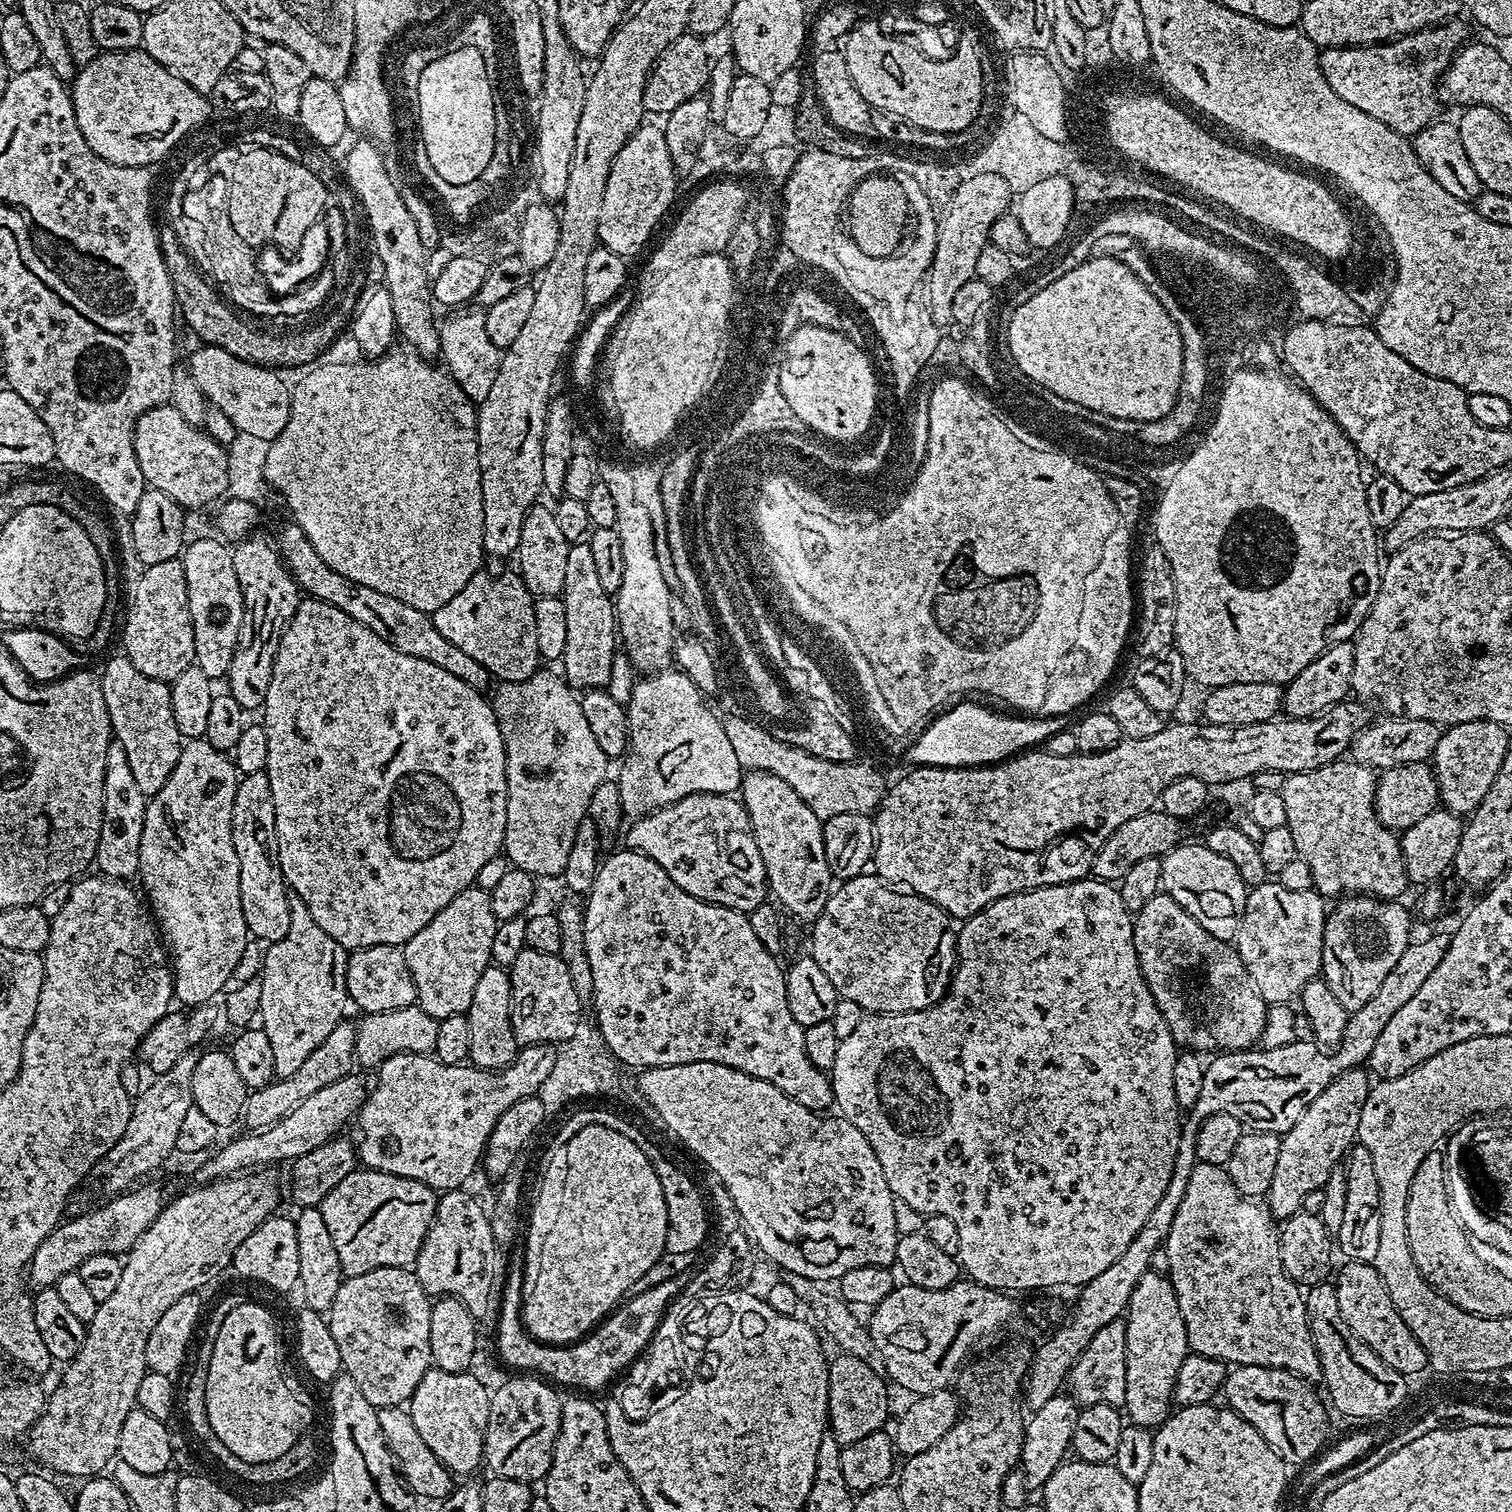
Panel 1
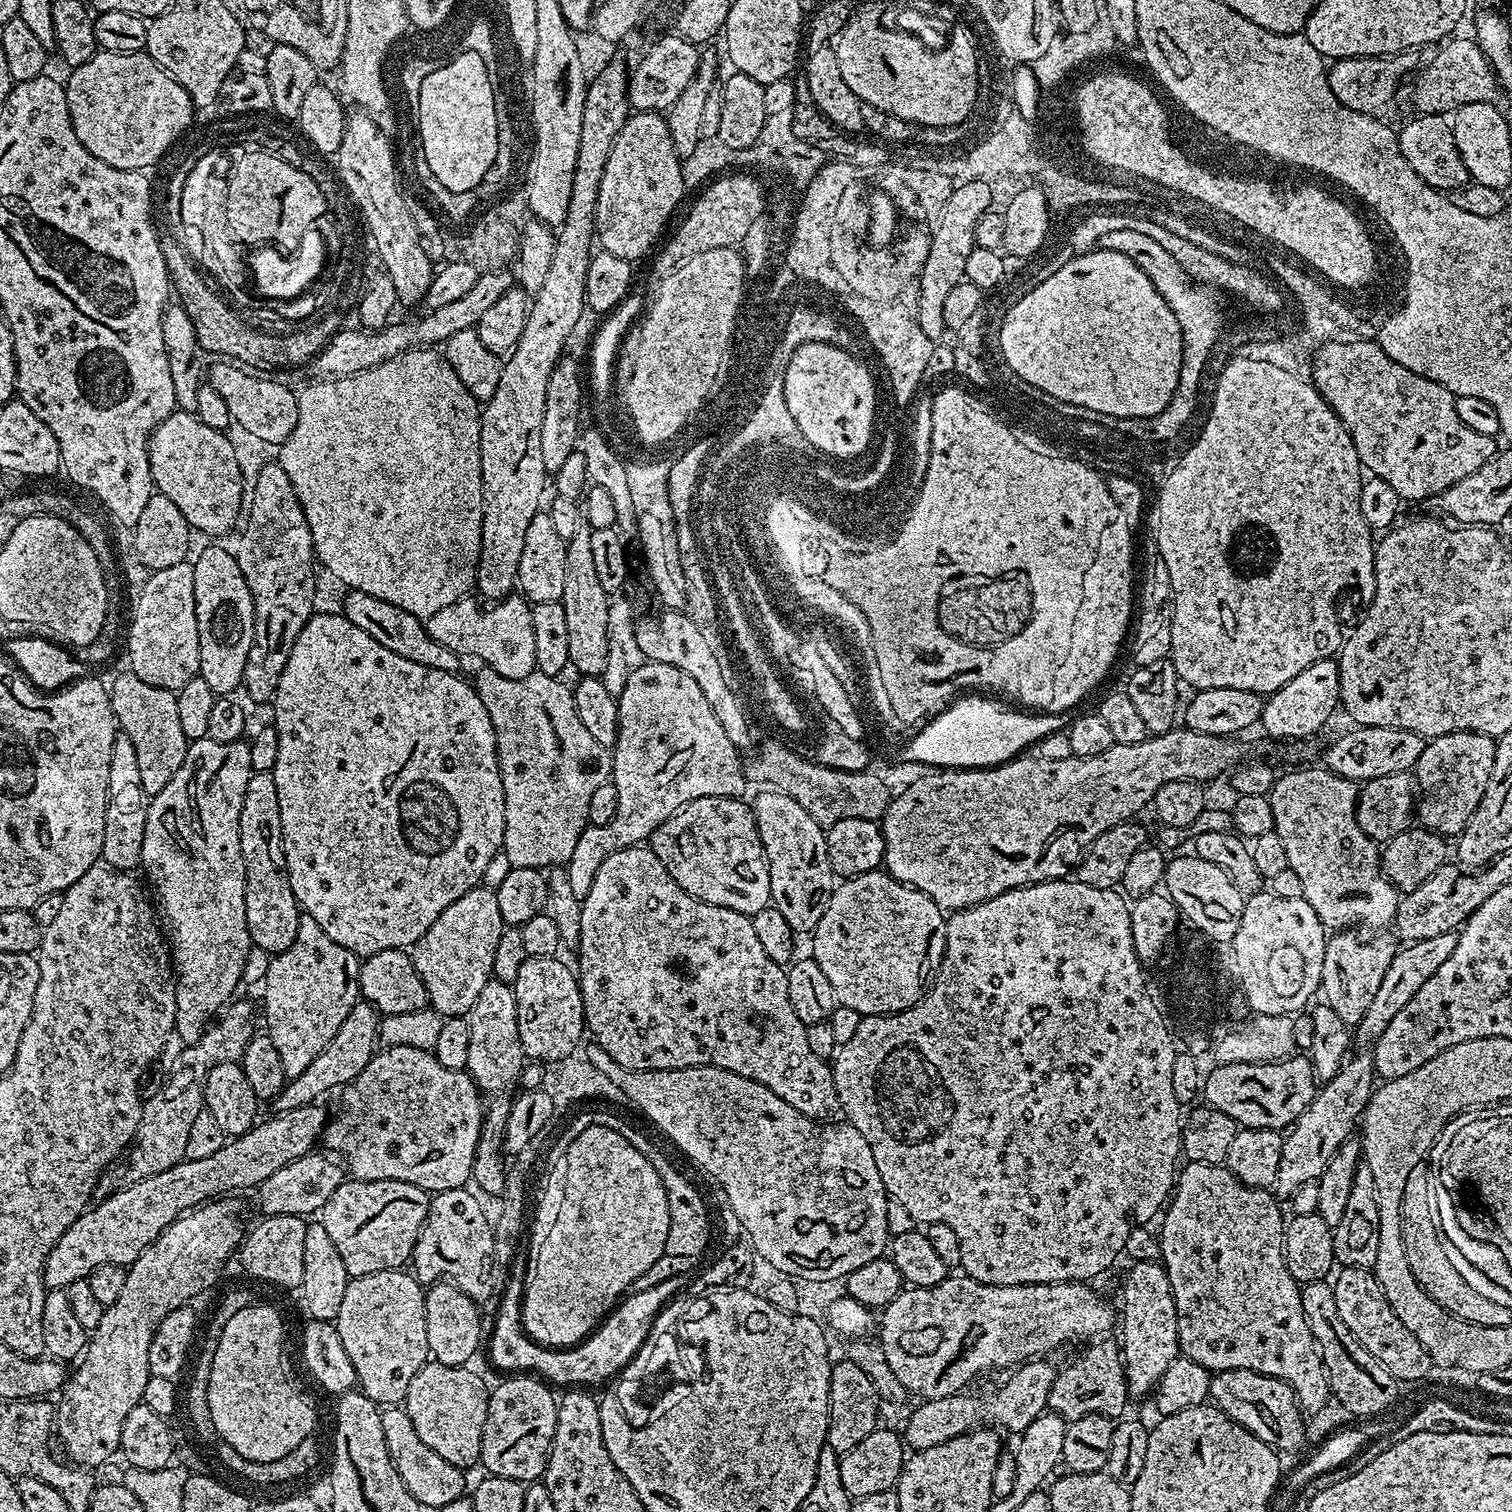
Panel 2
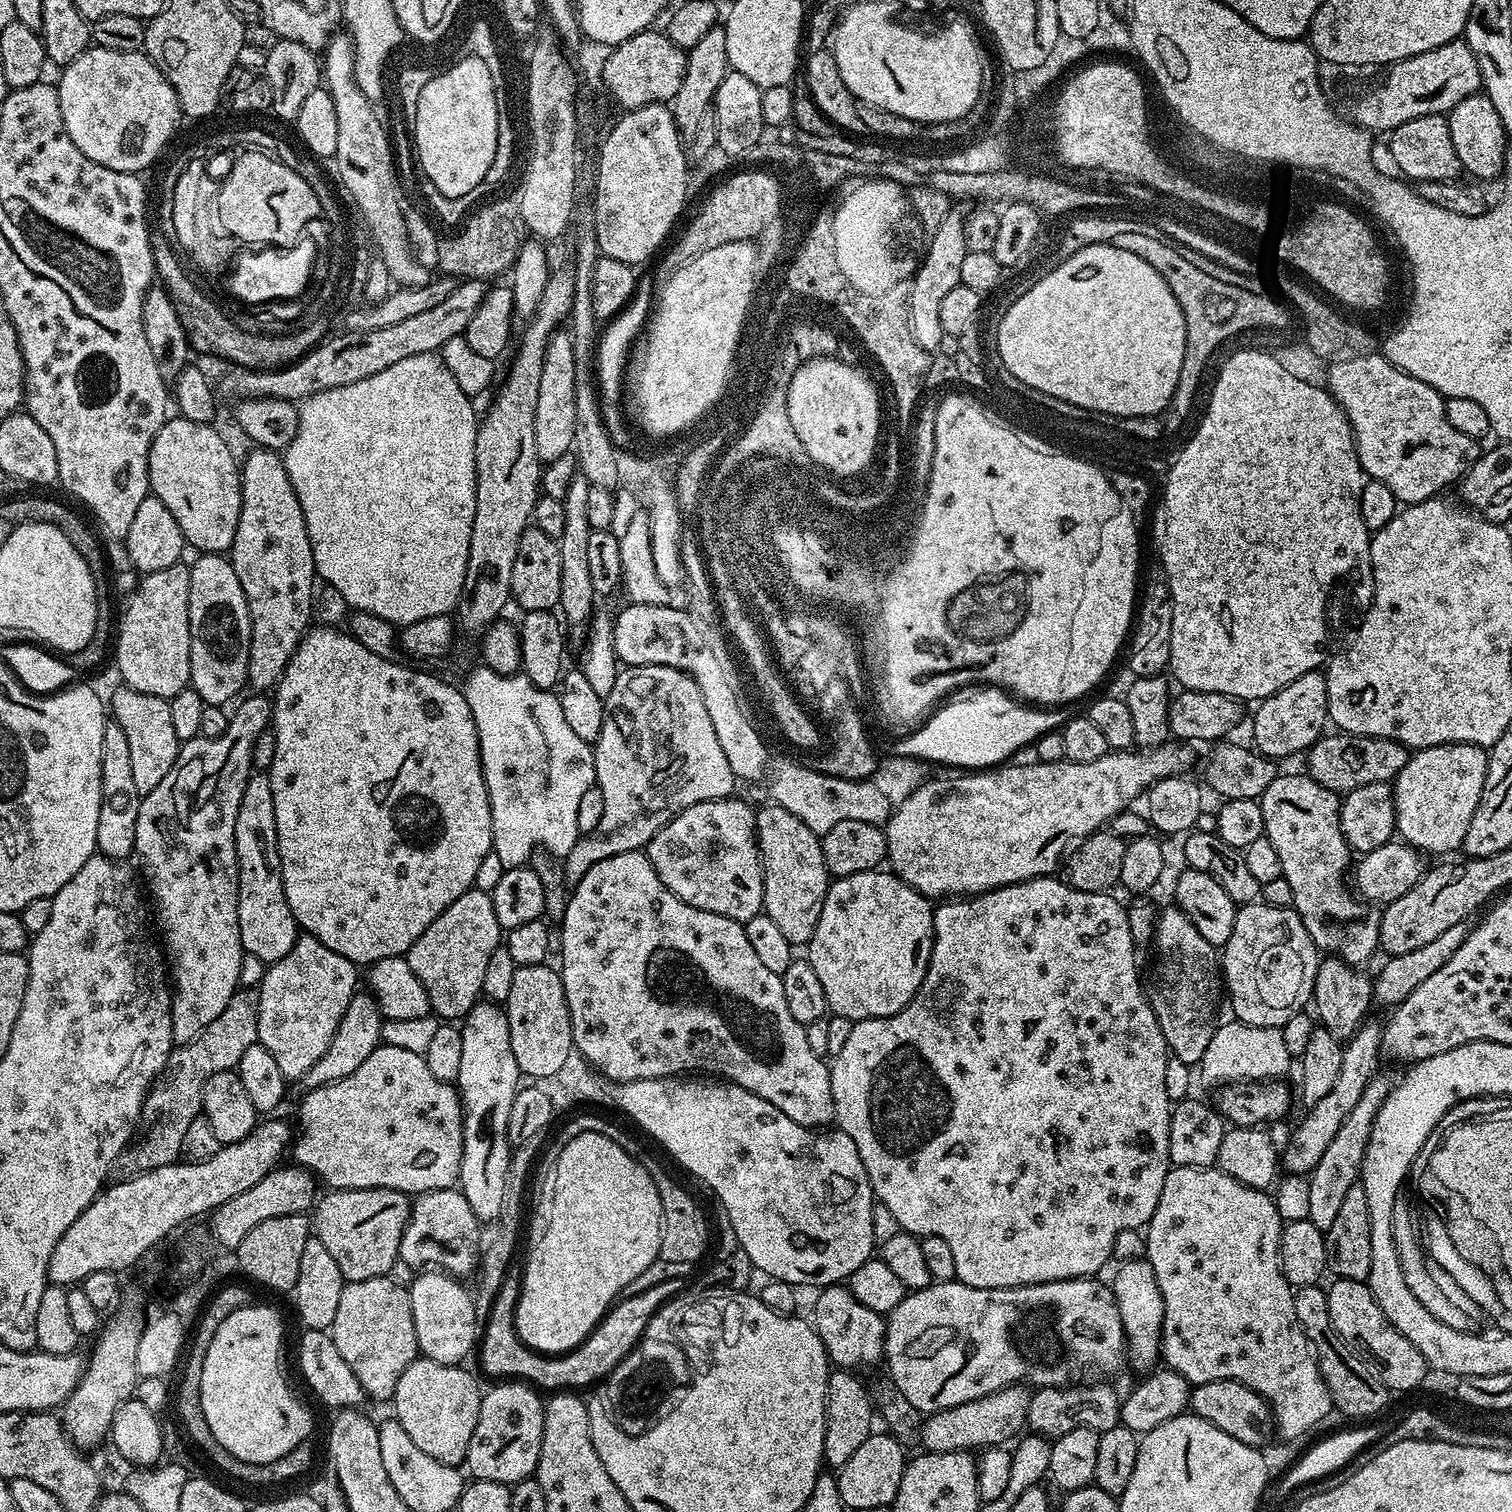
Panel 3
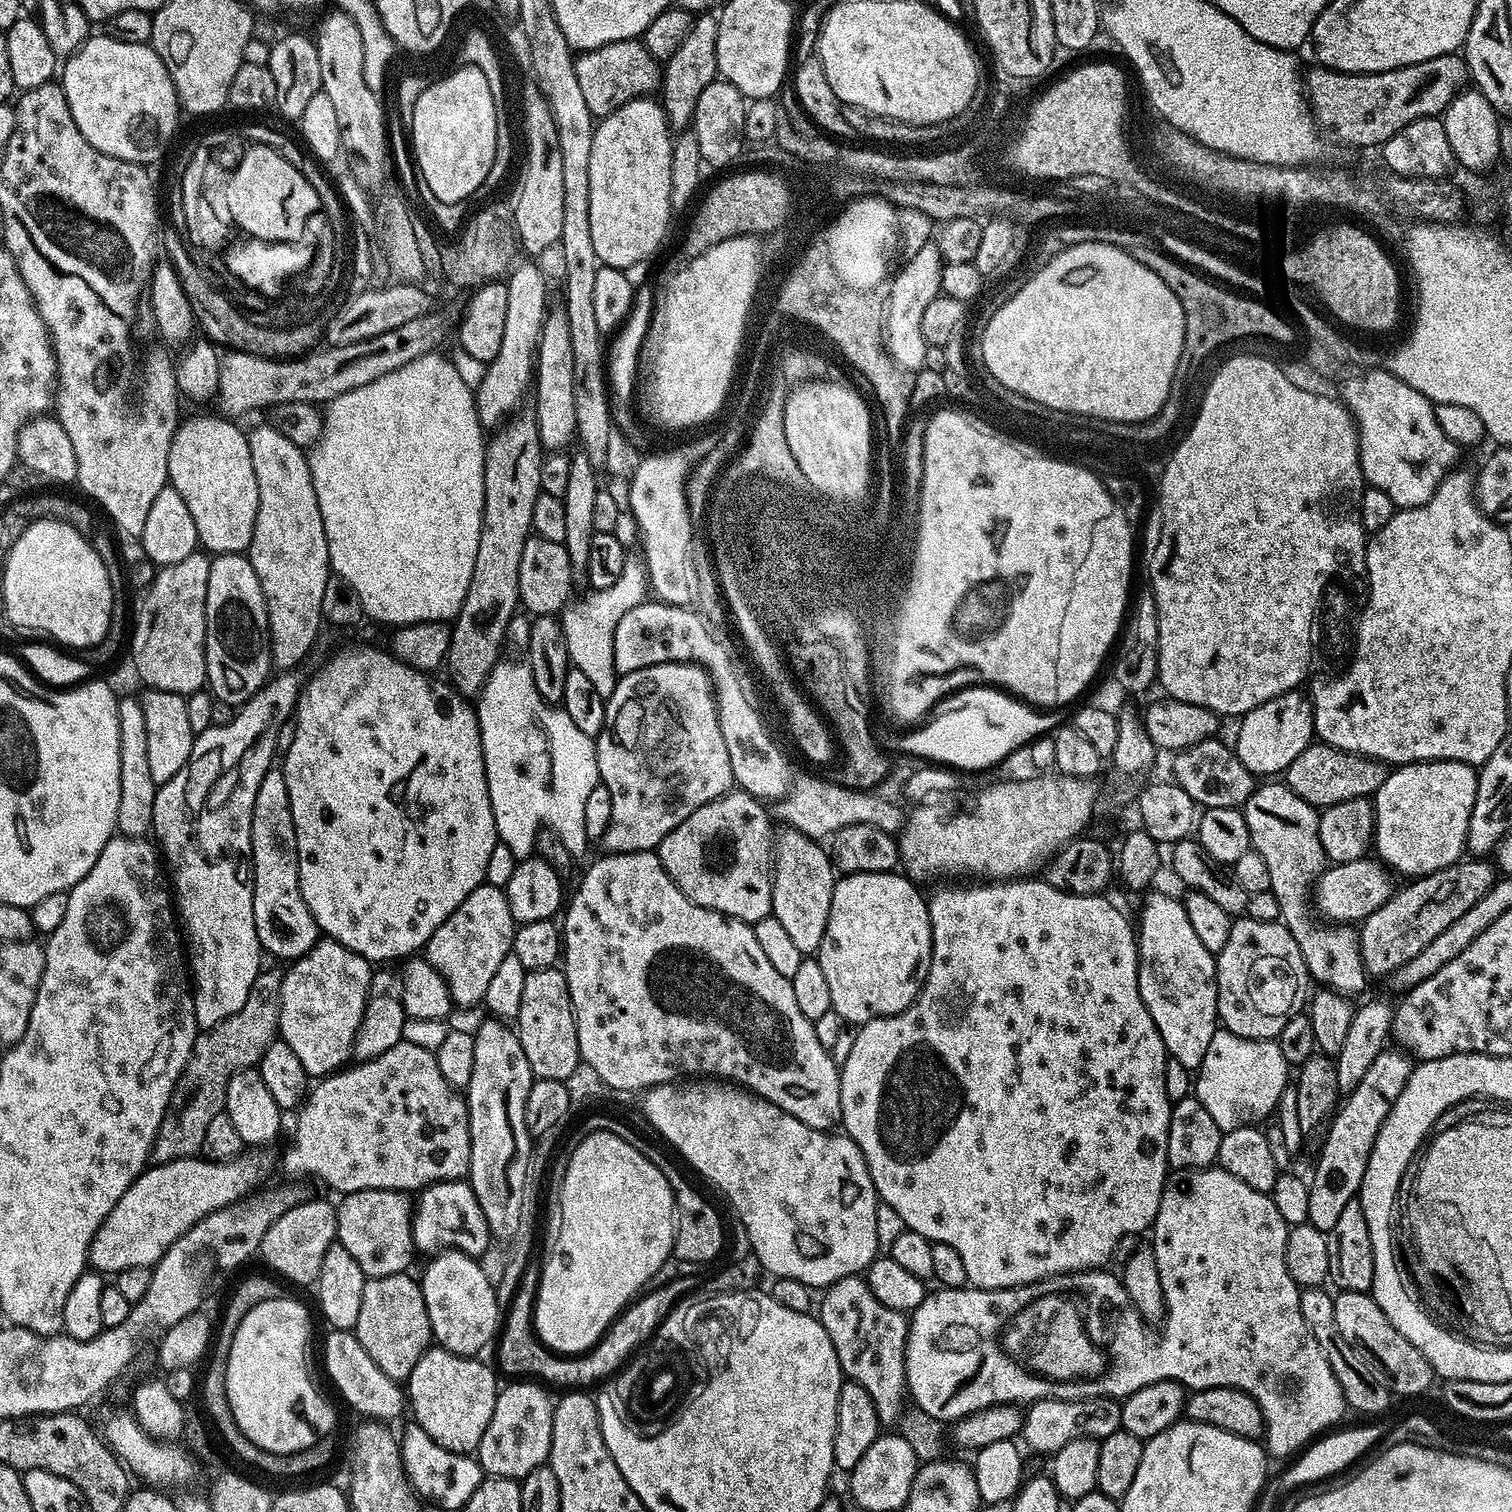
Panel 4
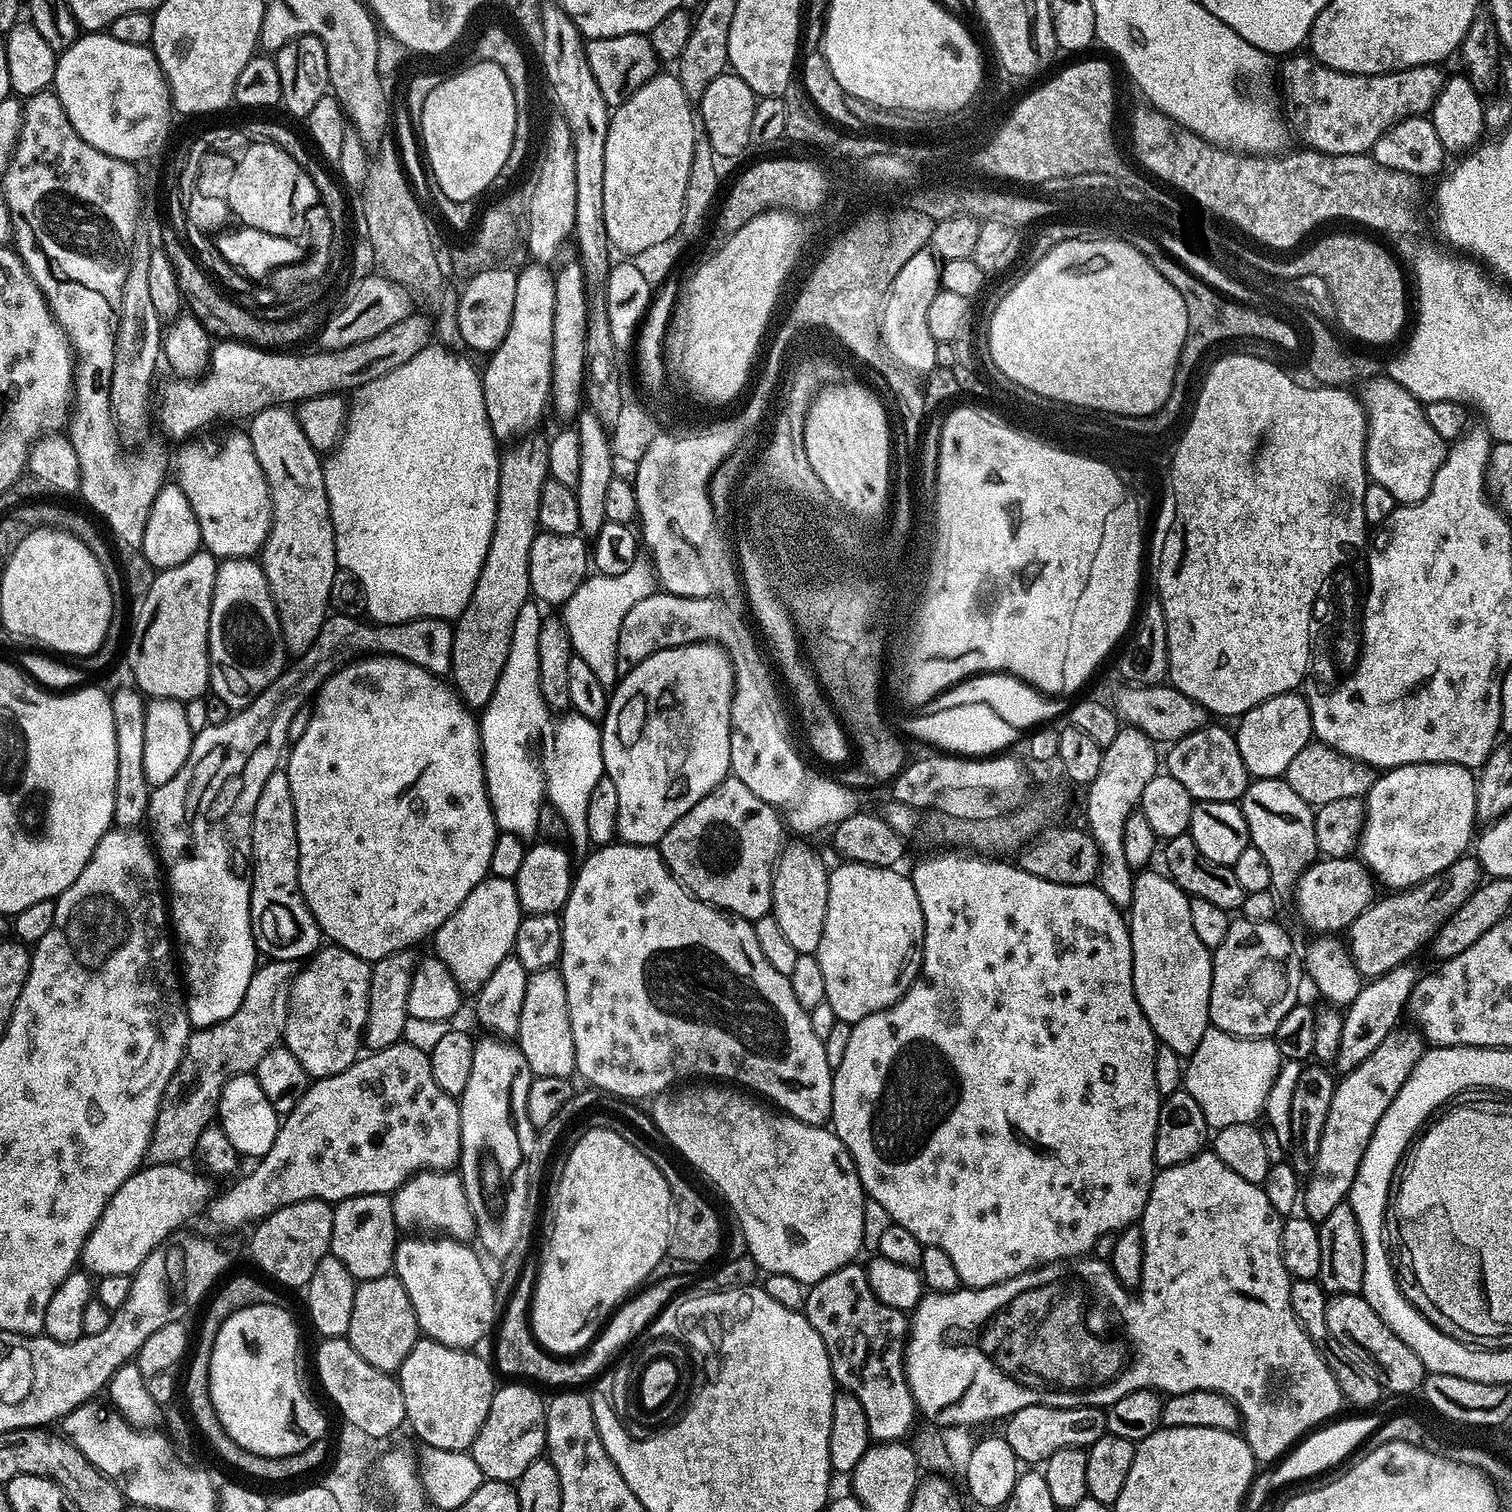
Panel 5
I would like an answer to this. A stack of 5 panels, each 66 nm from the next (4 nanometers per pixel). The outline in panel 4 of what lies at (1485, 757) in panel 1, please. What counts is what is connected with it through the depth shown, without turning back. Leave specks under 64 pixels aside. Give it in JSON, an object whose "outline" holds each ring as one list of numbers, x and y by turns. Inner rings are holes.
{"outline":[[1422,760,1389,771,1382,786,1374,794,1375,855,1389,869,1397,868,1398,871,1405,872,1408,878,1428,876,1434,871,1455,865,1466,852,1477,775,1477,769,1473,765,1457,760]]}

